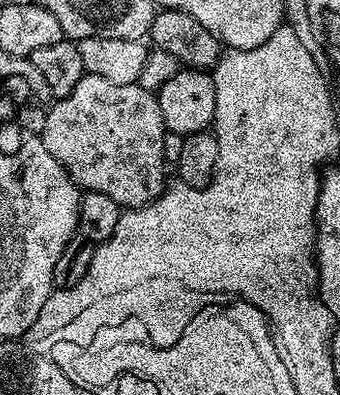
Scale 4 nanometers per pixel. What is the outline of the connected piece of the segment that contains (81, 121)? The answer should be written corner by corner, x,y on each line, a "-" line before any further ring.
88,73
79,80
77,87
73,87
68,97
58,98
47,109
41,140
45,143
45,151
49,151
49,155
53,155
57,163
61,163
61,167
65,167
80,190
109,195
109,199
113,199
113,203
123,209
139,209
163,196
164,132
159,98
155,93
145,91
145,87
138,83
109,83
109,79
101,79
101,75

